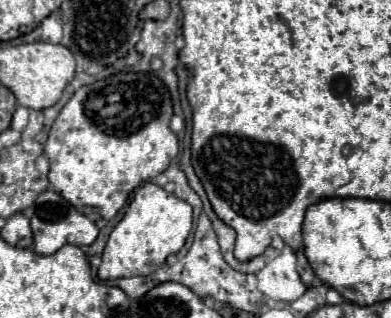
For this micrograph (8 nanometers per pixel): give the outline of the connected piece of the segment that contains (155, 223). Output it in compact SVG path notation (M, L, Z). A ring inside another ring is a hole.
M143 184L135 190L125 216L121 222L113 228L105 250L103 250L103 262L99 266L99 278L101 280L115 280L115 278L127 278L127 276L147 276L149 272L155 272L169 254L175 254L183 248L189 232L191 232L193 212L191 206L177 198L171 192L165 192L157 184Z

